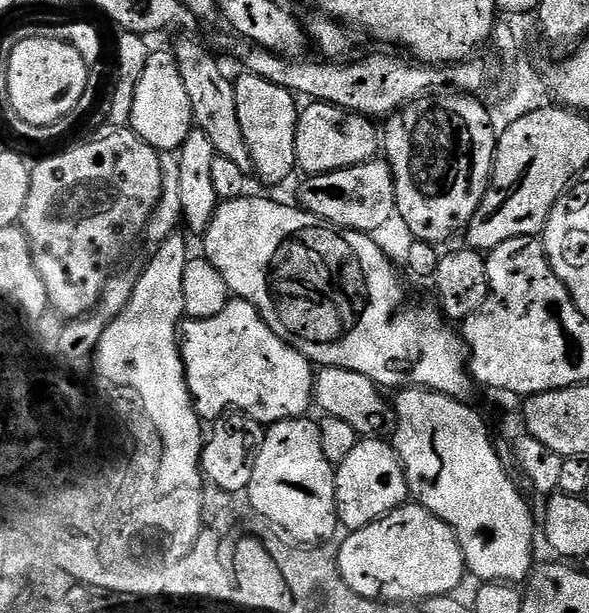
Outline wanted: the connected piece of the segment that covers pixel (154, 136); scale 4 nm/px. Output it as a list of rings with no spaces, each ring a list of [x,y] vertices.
[[[152,49],[145,64],[145,72],[141,72],[137,92],[133,96],[133,112],[129,126],[137,136],[141,136],[141,140],[145,140],[160,152],[178,151],[185,136],[189,136],[193,128],[189,95],[185,93],[185,84],[181,81],[177,60],[170,49]]]

